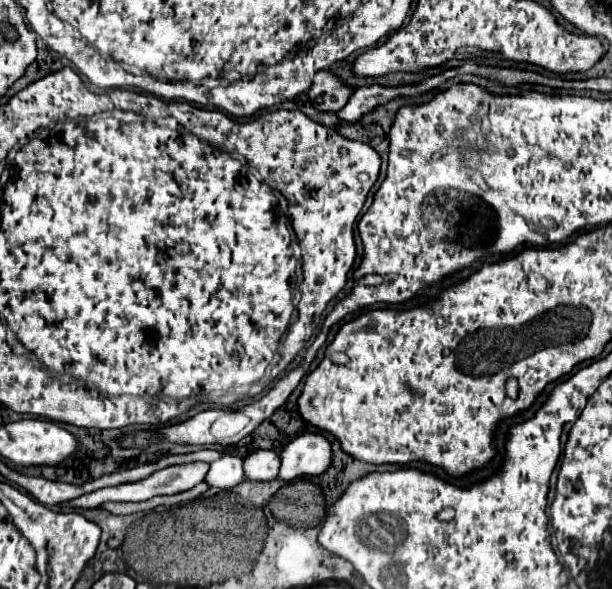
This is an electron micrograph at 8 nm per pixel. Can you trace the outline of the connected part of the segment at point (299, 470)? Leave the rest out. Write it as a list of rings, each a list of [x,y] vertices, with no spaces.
[[[303,433],[281,451],[279,479],[291,481],[301,475],[321,475],[331,467],[331,441],[321,433]]]

